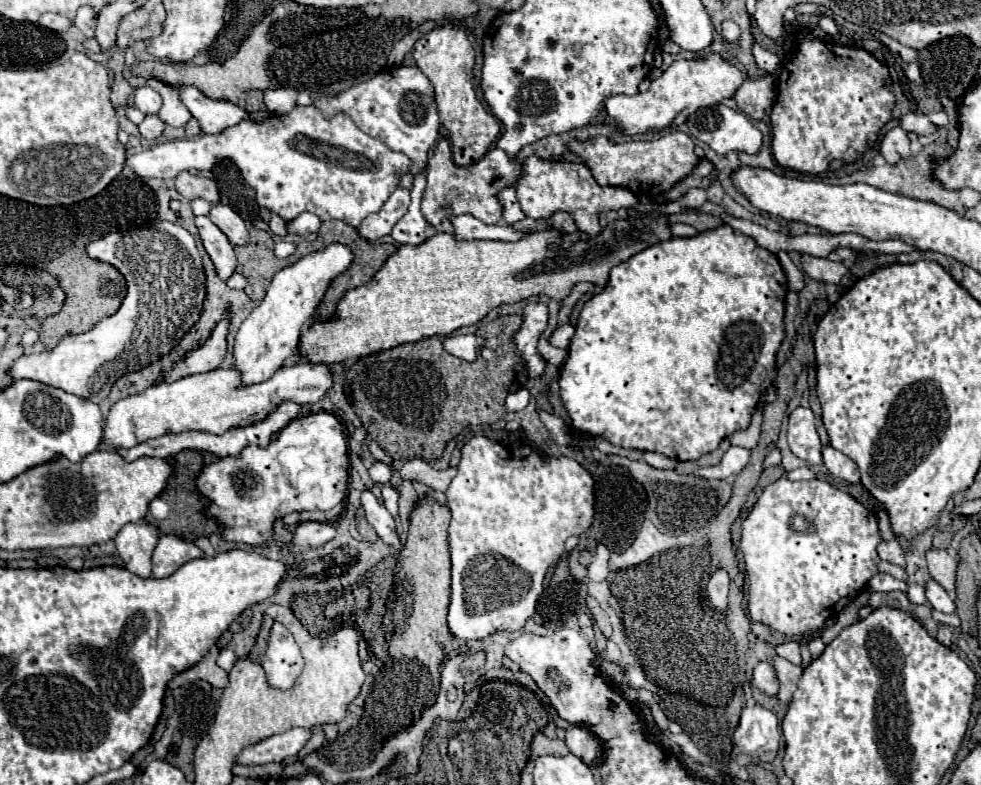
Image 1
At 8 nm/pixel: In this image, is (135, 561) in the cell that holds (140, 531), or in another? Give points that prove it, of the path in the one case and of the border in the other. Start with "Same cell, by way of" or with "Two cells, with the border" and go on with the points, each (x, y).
Same cell, by way of (147, 554)

